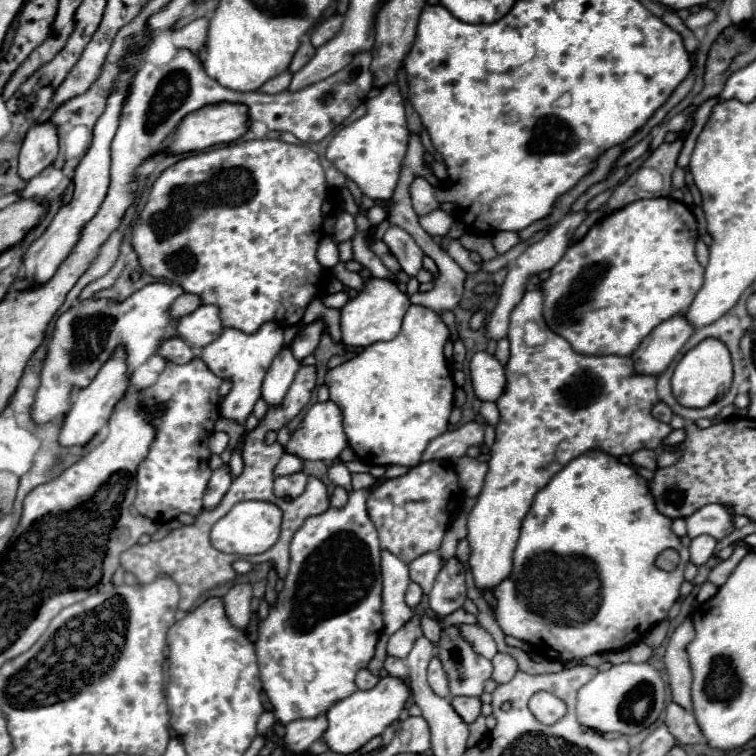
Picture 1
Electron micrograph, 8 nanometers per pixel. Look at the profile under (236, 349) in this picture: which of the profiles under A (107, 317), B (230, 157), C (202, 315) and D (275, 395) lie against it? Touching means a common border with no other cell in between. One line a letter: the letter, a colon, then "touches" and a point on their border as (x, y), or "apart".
A: apart
B: touches (257, 329)
C: touches (212, 340)
D: touches (266, 371)

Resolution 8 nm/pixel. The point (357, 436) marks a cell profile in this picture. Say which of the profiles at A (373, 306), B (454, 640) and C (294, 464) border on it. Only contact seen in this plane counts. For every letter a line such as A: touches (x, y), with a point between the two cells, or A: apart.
A: touches (395, 335)
B: apart
C: apart

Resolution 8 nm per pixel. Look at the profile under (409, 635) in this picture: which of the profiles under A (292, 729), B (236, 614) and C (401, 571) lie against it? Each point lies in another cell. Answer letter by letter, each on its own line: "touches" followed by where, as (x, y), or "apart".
A: apart
B: apart
C: touches (402, 626)

